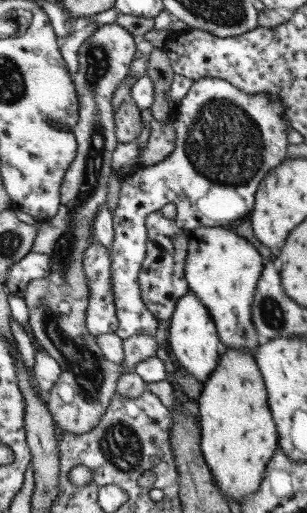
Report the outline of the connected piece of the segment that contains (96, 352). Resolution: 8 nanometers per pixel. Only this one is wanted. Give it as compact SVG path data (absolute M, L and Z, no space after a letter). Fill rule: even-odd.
M117 23L98 26L78 48L77 72L73 75L72 81L78 101L77 124L73 127L73 135L76 142L76 155L72 164L65 171L59 187L59 209L47 221L41 221L36 227L30 250L46 254L50 260L50 273L42 278L29 281L25 285L22 299L25 301L28 310L28 329L39 347L45 350L60 368L60 377L47 394L46 407L48 408L54 424L59 426L63 432L72 434L83 434L89 432L99 422L101 415L108 407L110 398L116 390L116 382L119 375L126 372L126 368L119 363L109 362L96 344L96 338L91 337L85 328L85 309L88 301L86 278L82 271L83 251L95 242L90 236L91 223L95 218L101 204L105 204L107 194L107 176L112 170L110 158L113 149L118 145L114 136L114 114L111 112L111 99L117 85L123 80L129 71L129 64L133 61L135 45L131 34L117 25ZM63 384L71 388L71 400L63 400Z

